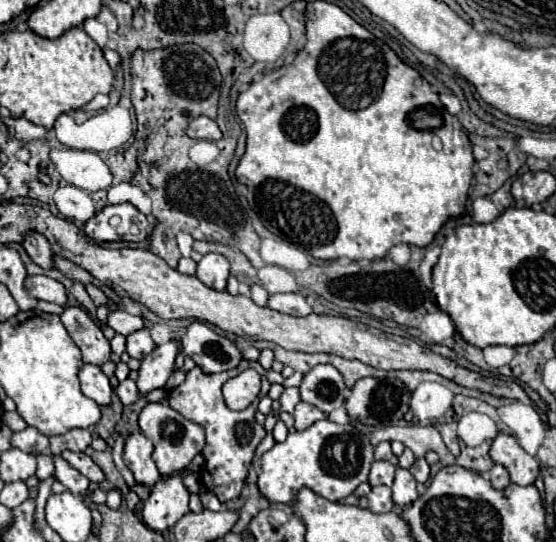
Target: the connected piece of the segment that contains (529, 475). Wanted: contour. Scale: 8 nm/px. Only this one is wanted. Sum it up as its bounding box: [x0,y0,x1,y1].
[489,434,539,486]

